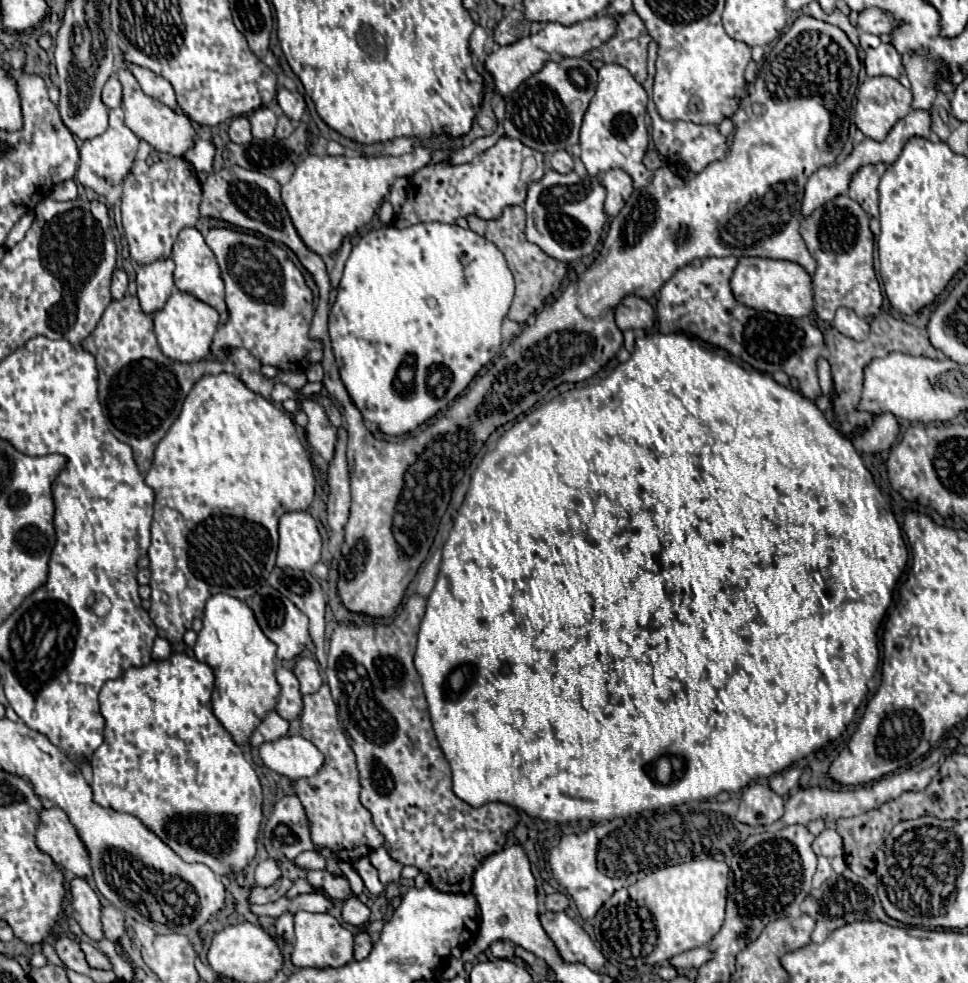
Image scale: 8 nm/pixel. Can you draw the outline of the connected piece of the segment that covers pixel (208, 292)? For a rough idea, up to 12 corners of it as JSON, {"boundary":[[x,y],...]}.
{"boundary":[[196,228],[174,242],[174,284],[226,310],[218,262]]}

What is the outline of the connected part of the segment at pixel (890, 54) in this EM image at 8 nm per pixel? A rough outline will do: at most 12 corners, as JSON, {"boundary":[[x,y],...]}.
{"boundary":[[892,44],[868,48],[868,76],[902,74],[902,62]]}

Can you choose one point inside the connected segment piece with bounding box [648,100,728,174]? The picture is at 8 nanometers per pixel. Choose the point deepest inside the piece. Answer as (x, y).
(695, 146)

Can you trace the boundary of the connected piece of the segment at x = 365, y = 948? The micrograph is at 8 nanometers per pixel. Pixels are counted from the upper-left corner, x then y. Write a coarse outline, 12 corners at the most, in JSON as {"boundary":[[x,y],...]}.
{"boundary":[[358,932],[354,958],[364,960],[372,950],[368,932]]}

